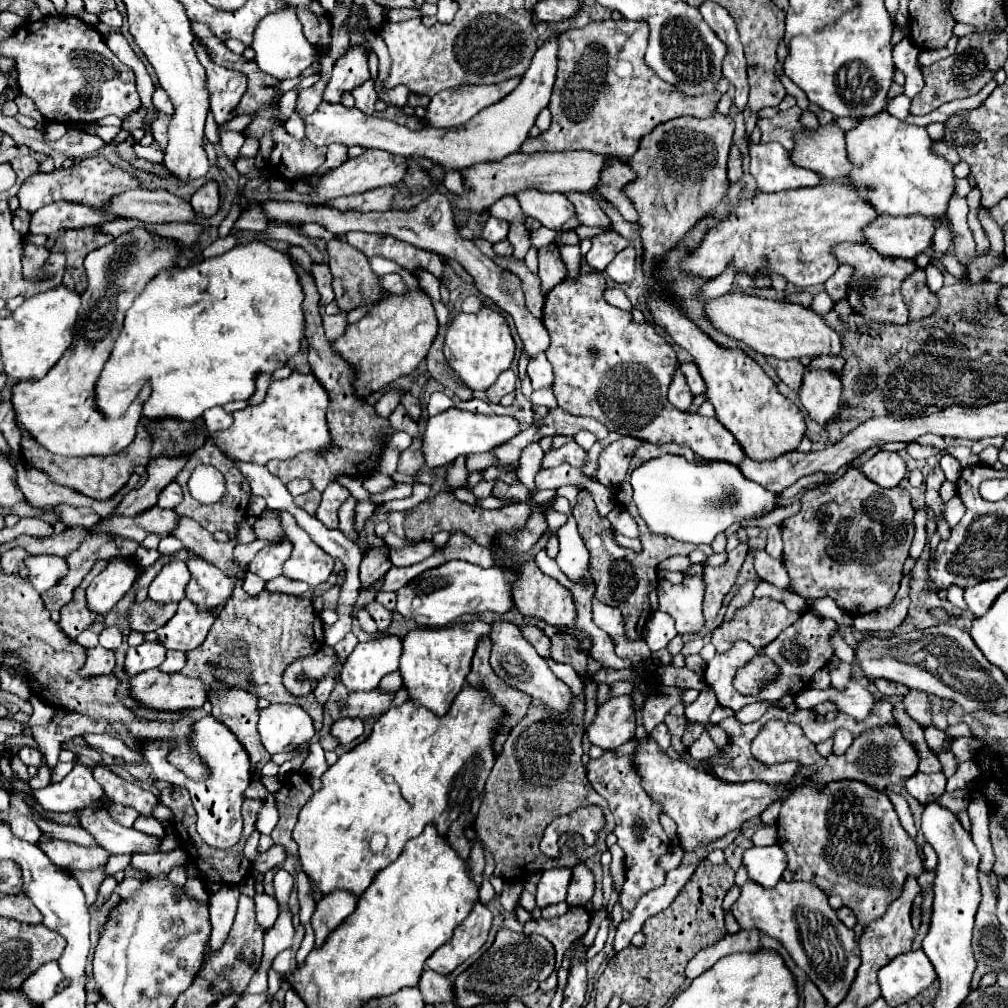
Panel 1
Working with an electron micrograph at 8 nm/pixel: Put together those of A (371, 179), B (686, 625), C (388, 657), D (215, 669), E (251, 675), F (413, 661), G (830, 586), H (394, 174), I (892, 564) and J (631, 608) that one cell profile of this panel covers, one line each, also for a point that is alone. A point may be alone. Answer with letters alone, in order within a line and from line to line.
A H
B
C
D E
F
G I
J

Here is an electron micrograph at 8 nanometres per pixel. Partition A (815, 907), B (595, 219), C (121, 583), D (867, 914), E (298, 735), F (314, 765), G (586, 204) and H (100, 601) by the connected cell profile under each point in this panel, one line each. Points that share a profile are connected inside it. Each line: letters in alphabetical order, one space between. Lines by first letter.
A
B G
C H
D
E
F

